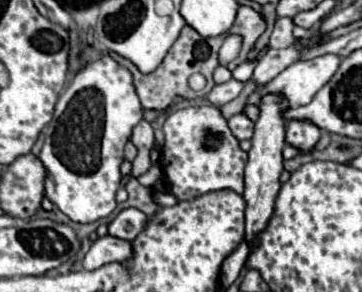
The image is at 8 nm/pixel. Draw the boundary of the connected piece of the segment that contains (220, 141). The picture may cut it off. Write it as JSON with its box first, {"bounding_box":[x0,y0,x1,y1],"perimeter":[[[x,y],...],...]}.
{"bounding_box":[160,106,248,200],"perimeter":[[[192,106],[184,110],[176,110],[164,122],[164,148],[160,156],[160,164],[166,174],[168,190],[178,200],[194,200],[214,190],[230,188],[242,195],[244,192],[244,167],[248,160],[247,152],[240,150],[238,140],[226,130],[210,132],[210,128],[228,128],[216,106]]]}

